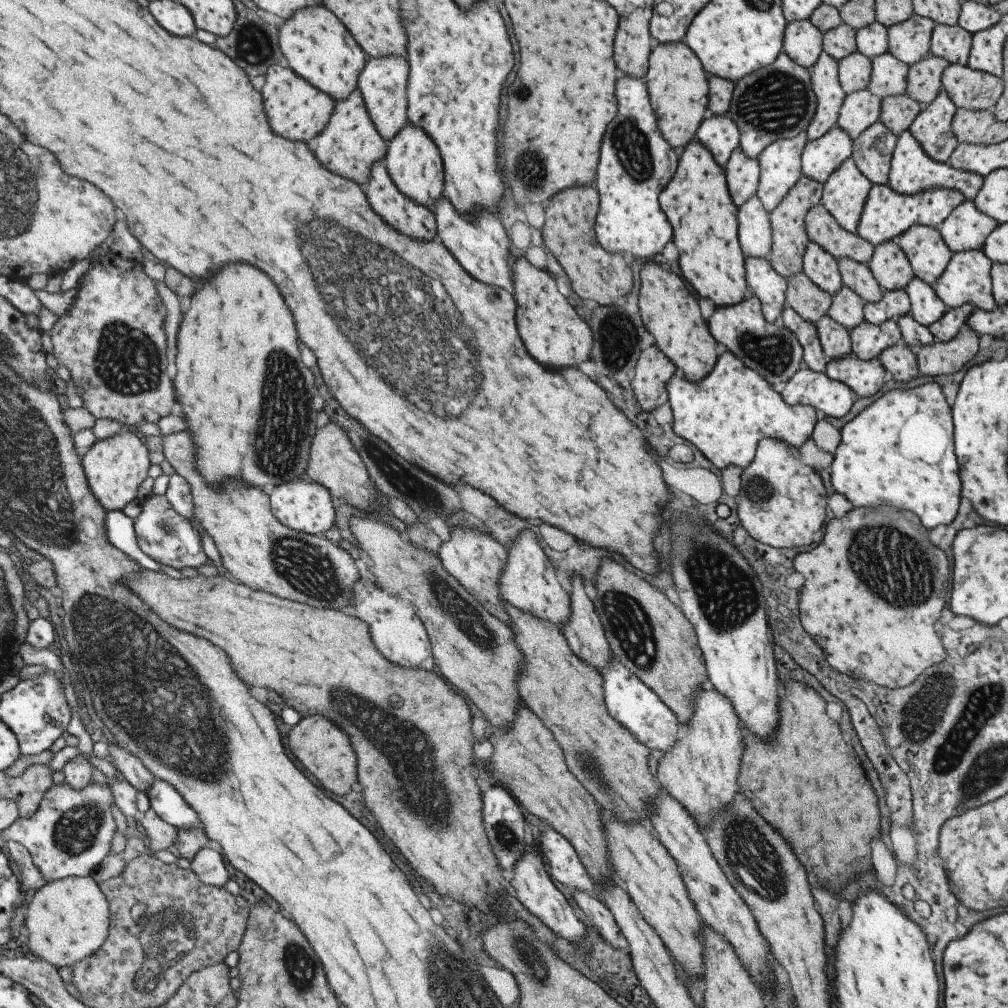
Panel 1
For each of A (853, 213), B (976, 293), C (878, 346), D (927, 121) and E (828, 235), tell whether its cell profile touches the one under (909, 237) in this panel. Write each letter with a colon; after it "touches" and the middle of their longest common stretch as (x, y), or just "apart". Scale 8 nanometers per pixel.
A: apart
B: touches (942, 270)
C: apart
D: apart
E: apart

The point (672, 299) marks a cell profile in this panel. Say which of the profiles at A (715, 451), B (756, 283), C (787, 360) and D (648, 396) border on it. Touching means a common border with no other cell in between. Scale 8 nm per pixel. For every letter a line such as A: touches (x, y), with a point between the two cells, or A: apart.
A: touches (703, 377)
B: apart
C: touches (710, 333)
D: touches (664, 356)

